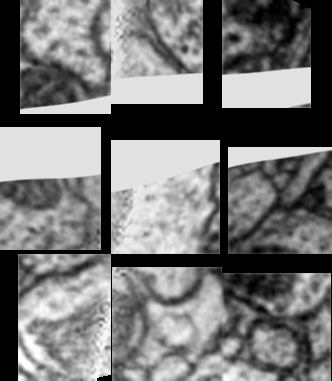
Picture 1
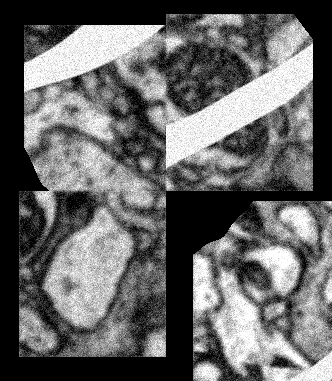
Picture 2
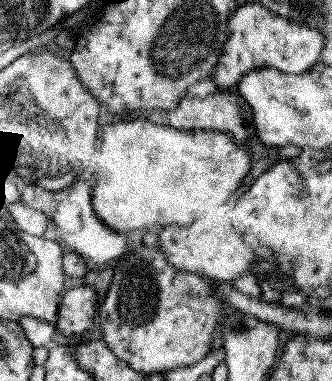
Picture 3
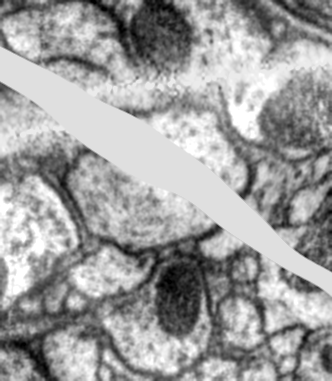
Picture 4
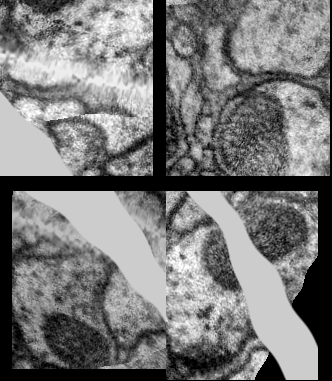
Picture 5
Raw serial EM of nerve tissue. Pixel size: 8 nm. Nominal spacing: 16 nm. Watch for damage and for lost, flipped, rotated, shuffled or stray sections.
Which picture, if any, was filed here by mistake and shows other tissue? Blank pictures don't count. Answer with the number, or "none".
2

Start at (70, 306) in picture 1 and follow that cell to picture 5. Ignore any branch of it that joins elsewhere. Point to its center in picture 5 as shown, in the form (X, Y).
(273, 129)

